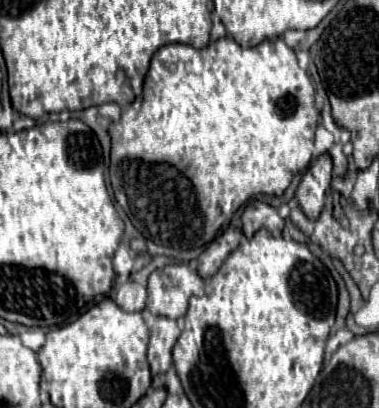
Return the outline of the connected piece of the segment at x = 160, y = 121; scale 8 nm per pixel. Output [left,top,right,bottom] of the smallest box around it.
[109,37,319,249]

